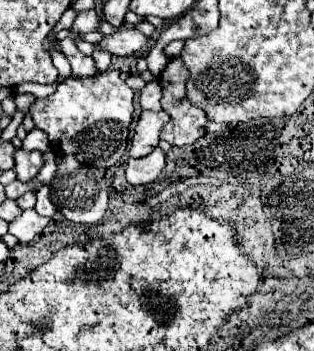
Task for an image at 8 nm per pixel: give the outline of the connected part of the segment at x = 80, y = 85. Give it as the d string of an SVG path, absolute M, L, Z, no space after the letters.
M117 70L99 76L63 80L47 98L35 98L29 110L35 126L47 132L51 148L61 156L73 154L81 164L95 168L115 166L123 152L133 120L133 90L117 76Z

